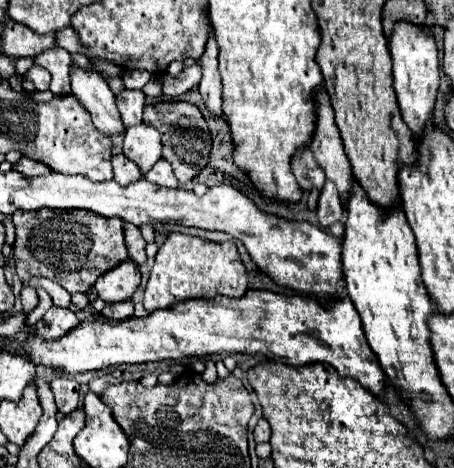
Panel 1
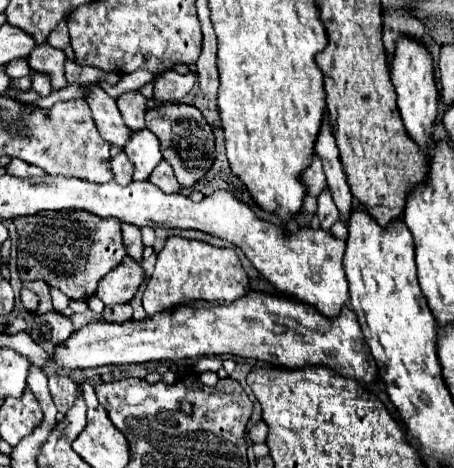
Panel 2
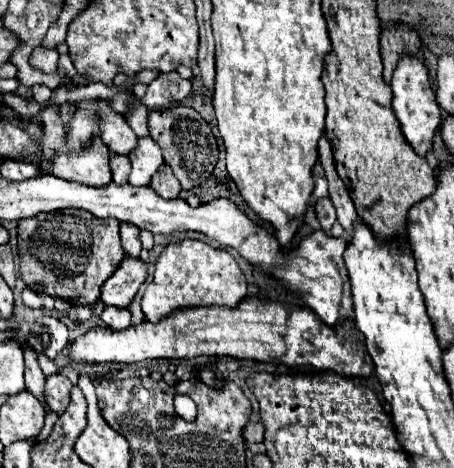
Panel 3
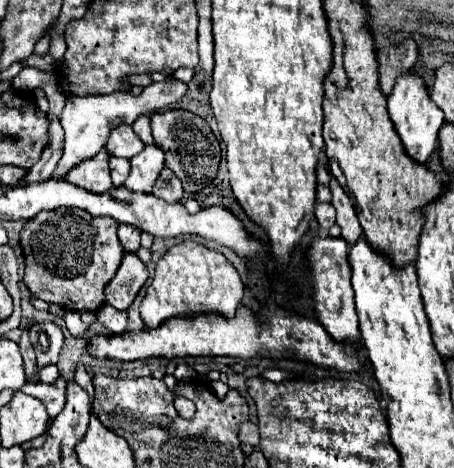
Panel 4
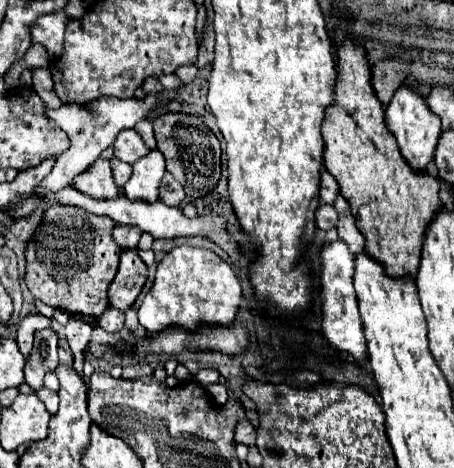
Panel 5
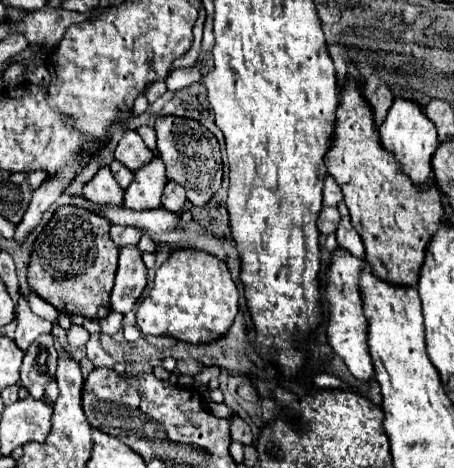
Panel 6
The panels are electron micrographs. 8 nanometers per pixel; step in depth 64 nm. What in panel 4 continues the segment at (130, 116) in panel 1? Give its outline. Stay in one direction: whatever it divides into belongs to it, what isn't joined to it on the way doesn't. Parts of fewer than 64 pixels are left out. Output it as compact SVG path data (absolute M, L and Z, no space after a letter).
M140 116L132 128L142 138L144 144L154 144L154 138L152 138L152 132L150 132L150 118L148 116Z

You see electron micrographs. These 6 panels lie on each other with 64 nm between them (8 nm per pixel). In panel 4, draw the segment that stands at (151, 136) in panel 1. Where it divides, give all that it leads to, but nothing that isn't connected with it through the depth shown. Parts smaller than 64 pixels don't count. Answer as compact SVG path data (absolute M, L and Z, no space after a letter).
M144 146L144 152L132 158L132 172L124 186L130 192L152 194L154 182L160 176L162 168L164 168L164 152L156 146Z

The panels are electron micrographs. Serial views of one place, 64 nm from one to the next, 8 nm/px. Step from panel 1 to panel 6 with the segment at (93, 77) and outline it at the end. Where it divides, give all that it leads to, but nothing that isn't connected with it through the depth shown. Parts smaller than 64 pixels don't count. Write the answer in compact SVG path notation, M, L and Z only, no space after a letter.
M126 132L124 138L118 142L116 146L116 152L114 152L114 158L118 162L122 162L128 170L136 172L140 170L142 166L146 166L148 162L152 162L154 158L154 152L150 152L146 148L146 144L140 140L138 132Z

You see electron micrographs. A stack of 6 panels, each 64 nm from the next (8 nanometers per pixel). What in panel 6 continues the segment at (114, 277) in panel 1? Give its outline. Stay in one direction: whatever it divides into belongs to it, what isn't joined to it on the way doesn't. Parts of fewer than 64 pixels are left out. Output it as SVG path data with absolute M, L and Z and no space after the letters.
M136 246L120 248L116 282L110 294L112 310L120 314L130 312L144 288L146 288L146 266L142 262L142 252Z

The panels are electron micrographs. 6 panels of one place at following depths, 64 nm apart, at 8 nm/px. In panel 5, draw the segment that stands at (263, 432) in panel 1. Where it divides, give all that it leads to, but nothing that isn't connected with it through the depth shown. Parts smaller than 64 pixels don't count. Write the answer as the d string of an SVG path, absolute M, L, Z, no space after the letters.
M240 420L234 428L234 440L236 442L242 442L246 446L254 446L254 440L256 440L256 430L254 426L248 422L248 420Z

